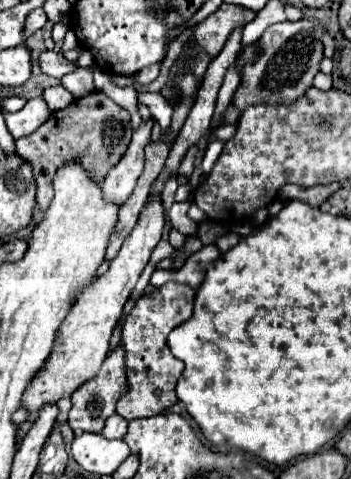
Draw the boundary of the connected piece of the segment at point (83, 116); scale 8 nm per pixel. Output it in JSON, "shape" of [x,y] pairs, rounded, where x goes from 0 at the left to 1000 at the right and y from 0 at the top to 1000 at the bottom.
{"shape":[[[274,190],[274,194],[256,194],[251,203],[217,207],[177,232],[154,232],[137,244],[137,253],[120,257],[97,278],[51,290],[46,315],[63,324],[63,332],[85,336],[97,349],[97,370],[108,382],[103,424],[114,441],[125,445],[154,411],[148,374],[177,344],[199,340],[205,332],[222,332],[228,344],[251,357],[251,365],[274,382],[291,382],[313,349],[325,349],[336,332],[348,332],[370,299],[370,286],[376,286],[370,240],[342,219],[330,219],[313,203]]]}

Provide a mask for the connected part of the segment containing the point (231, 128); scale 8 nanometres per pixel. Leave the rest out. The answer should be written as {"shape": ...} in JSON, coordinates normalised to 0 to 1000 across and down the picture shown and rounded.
{"shape":[[[638,257],[638,261],[627,261],[627,265],[615,265],[615,269],[598,273],[598,294],[604,294],[604,290],[655,294],[661,282],[667,282],[667,273],[672,273],[672,261],[650,261],[650,257]]]}

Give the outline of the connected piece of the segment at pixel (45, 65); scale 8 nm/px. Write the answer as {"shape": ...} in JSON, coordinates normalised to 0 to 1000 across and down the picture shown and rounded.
{"shape":[[[120,106],[108,115],[108,136],[114,136],[114,148],[142,157],[142,161],[182,161],[188,152],[211,148],[211,136],[194,132],[177,111],[160,111],[160,106]]]}

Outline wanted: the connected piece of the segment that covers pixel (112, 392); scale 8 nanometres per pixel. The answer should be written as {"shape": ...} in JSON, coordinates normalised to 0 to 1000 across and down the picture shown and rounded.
{"shape":[[[342,712],[302,745],[302,754],[291,758],[285,775],[251,791],[245,800],[234,800],[211,820],[205,820],[205,858],[194,871],[194,887],[205,891],[205,900],[234,904],[285,904],[296,891],[296,879],[330,858],[330,841],[336,833],[365,816],[365,791],[359,791],[359,737],[353,737],[353,716]]]}

